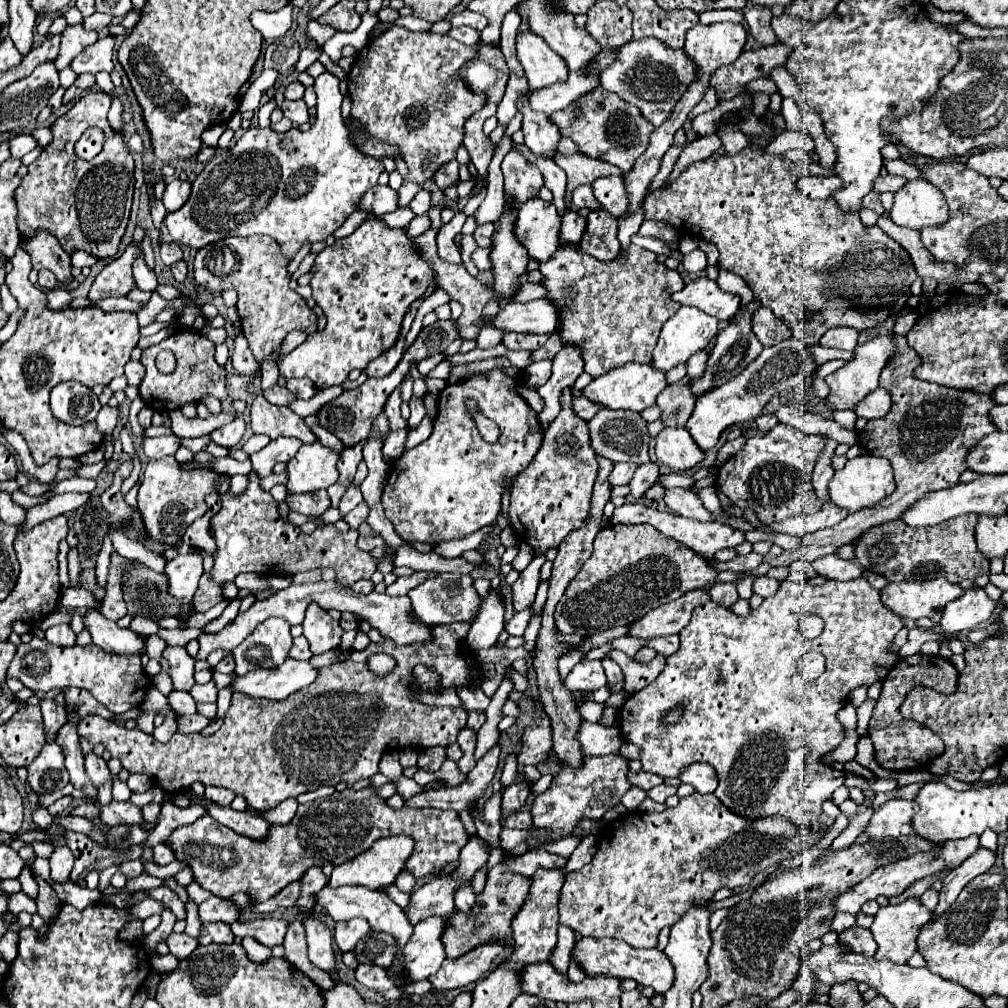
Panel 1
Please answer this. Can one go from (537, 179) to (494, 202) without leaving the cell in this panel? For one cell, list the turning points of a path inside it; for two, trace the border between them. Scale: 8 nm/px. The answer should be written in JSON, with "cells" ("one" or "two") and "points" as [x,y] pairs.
{"cells":"two","points":[[508,207],[504,196],[504,177],[501,163],[505,155],[512,148]]}

